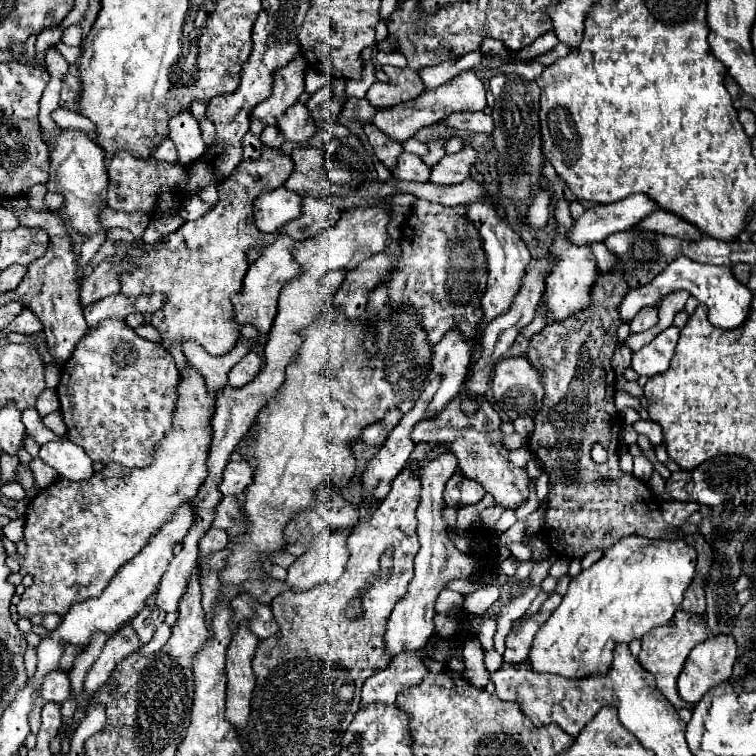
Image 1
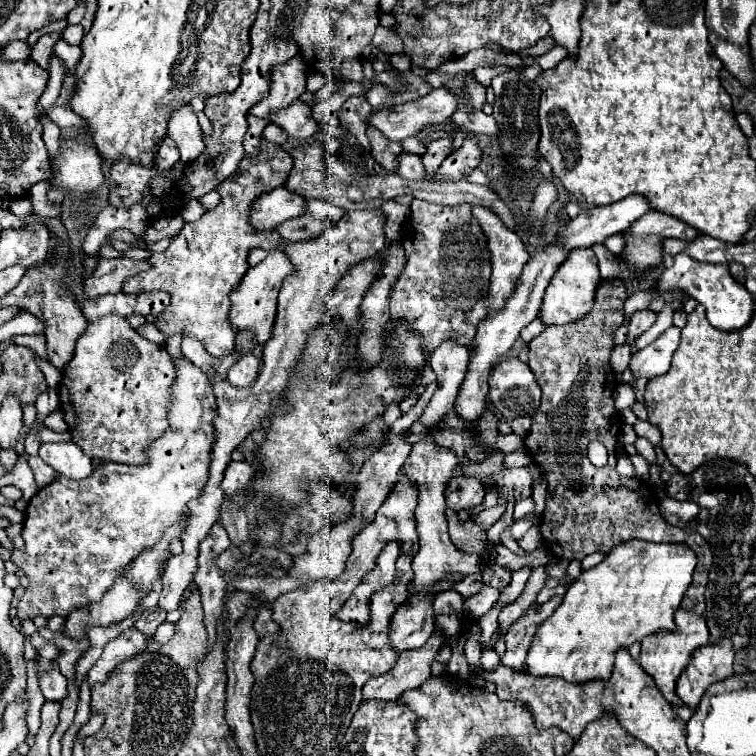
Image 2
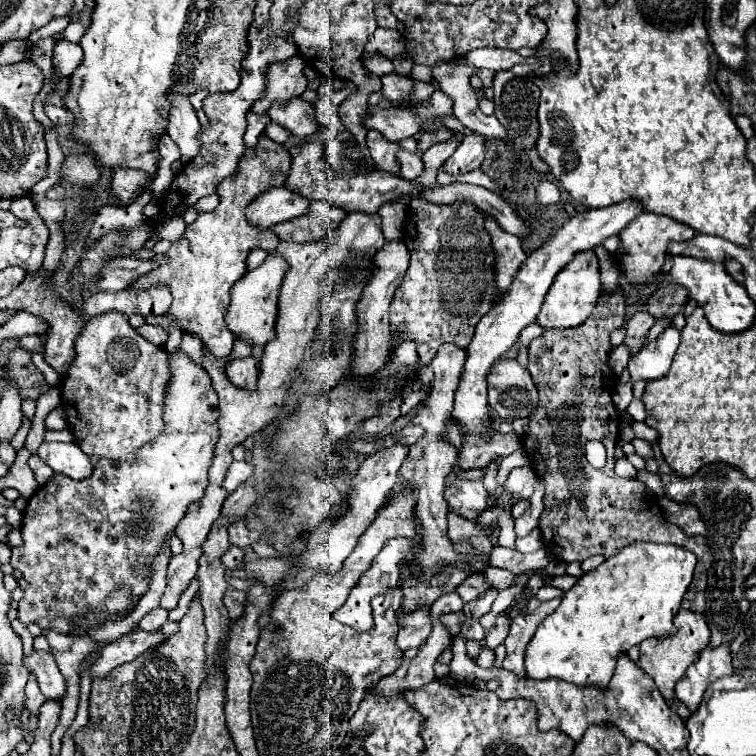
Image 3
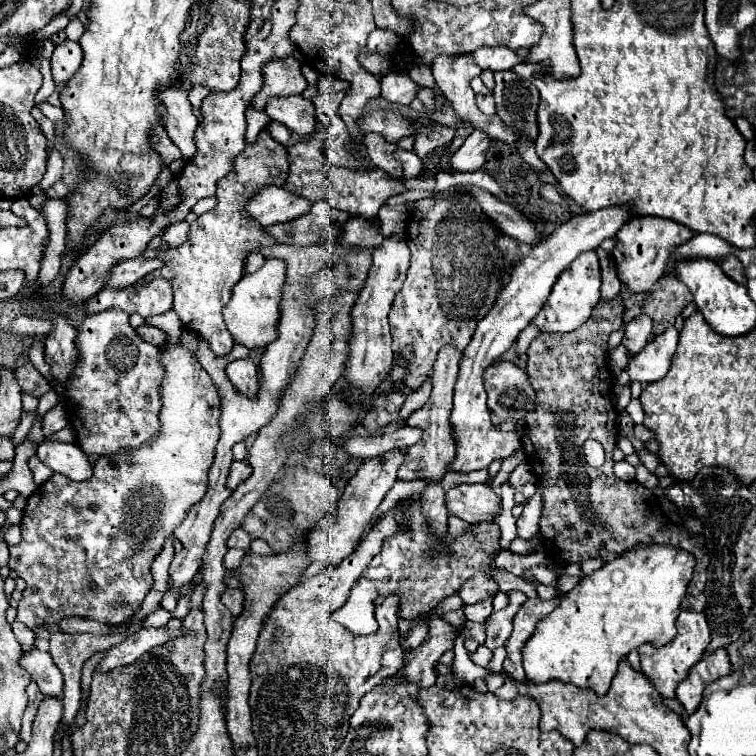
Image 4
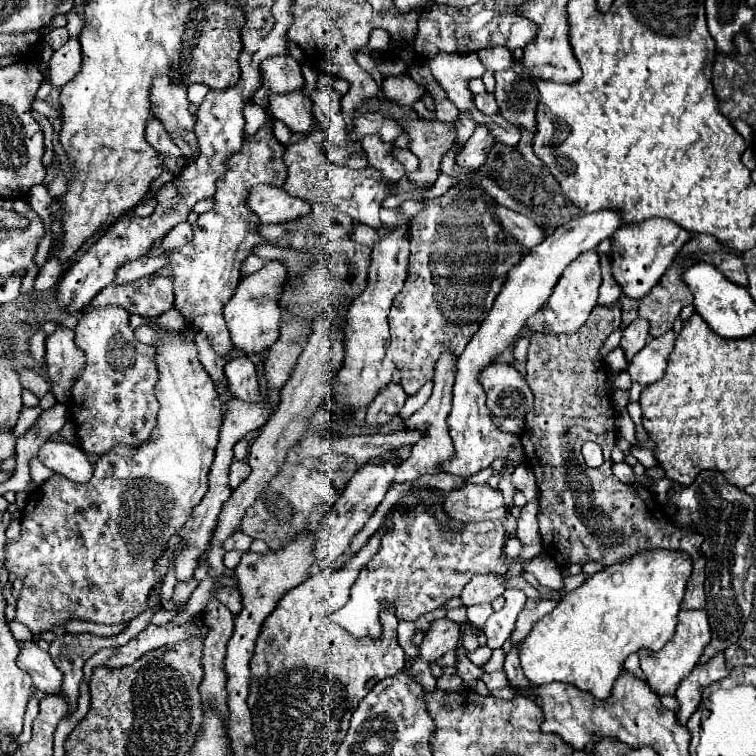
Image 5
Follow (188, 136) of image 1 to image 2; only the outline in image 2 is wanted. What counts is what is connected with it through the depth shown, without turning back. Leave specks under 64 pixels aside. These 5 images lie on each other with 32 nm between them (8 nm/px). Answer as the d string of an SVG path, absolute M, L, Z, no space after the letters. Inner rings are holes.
M190 104L178 106L168 120L168 136L180 148L180 162L188 164L204 150L202 130Z

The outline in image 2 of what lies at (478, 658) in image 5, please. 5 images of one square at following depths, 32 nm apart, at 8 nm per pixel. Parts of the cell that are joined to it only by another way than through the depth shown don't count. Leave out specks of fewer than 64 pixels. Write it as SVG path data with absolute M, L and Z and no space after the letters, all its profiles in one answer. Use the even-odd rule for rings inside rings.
M492 648L484 650L484 652L482 652L482 656L480 656L480 666L482 666L484 670L496 668L496 666L498 666L498 662L500 662L500 658L498 658L498 654L496 654Z

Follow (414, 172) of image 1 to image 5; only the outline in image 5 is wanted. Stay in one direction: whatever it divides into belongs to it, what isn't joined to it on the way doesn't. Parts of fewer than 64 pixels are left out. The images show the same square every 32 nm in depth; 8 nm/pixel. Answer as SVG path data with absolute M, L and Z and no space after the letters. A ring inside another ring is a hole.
M392 148L390 154L406 168L408 174L414 172L414 170L418 170L418 158L416 158L410 150L404 150L404 148Z

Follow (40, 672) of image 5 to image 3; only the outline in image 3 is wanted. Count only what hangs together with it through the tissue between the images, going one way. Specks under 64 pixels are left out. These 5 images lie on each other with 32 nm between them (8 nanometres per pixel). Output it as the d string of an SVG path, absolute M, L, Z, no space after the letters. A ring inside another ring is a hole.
M34 650L30 656L24 656L24 666L36 676L40 692L48 700L60 700L64 696L66 682L50 654L42 650Z

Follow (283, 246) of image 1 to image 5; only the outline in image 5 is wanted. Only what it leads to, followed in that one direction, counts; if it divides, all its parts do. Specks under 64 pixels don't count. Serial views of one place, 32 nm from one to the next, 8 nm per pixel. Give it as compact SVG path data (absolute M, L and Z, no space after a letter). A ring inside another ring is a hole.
M278 260L268 262L260 272L240 280L236 294L224 306L224 320L230 330L230 342L234 350L240 350L246 356L264 354L278 340L282 324L278 296L282 292L282 282L284 282L284 264Z

